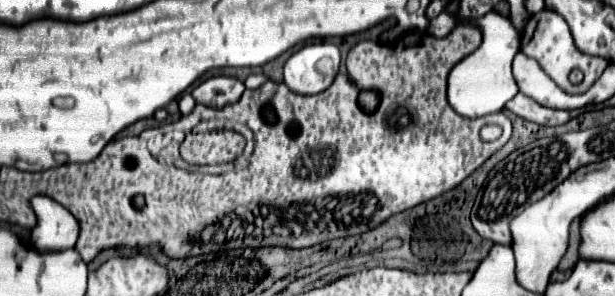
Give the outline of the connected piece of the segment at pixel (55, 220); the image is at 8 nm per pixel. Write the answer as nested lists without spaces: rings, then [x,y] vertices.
[[[33,203],[37,213],[37,227],[31,231],[33,249],[63,251],[75,247],[79,237],[79,223],[59,203]]]

